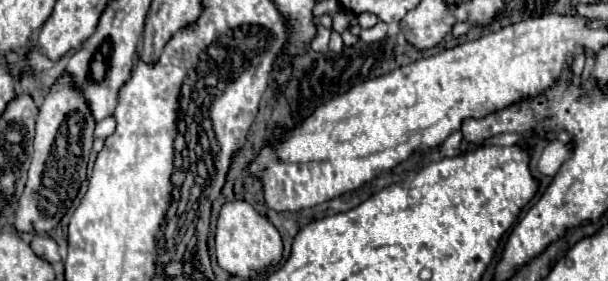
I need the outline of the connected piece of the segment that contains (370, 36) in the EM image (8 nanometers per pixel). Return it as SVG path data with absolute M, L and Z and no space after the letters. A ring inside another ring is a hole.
M379 21L379 24L369 29L361 29L359 25L350 28L352 34L358 36L366 43L381 41L387 36L387 24Z

